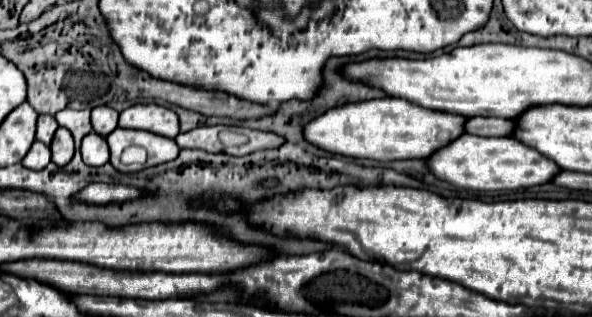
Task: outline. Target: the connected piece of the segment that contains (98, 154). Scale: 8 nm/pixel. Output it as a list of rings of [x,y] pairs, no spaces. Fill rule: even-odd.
[[[91,132],[83,138],[81,154],[83,154],[83,162],[87,162],[89,166],[103,166],[109,162],[107,142],[105,142],[105,138],[101,138],[95,132]]]

